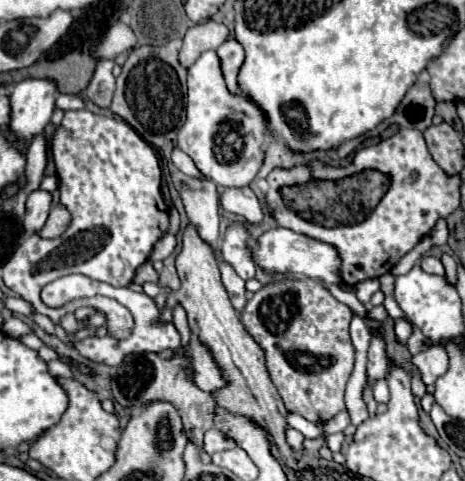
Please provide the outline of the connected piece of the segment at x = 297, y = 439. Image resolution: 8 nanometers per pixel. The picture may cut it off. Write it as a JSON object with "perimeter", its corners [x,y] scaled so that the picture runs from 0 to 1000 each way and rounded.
{"perimeter":[[[617,890],[613,894],[613,906],[617,906],[617,923],[630,931],[630,936],[652,936],[652,902],[647,898],[639,898],[634,890]]]}

